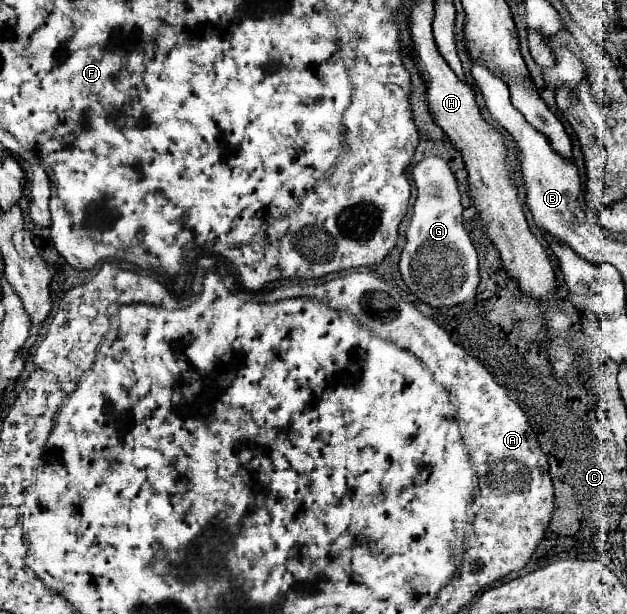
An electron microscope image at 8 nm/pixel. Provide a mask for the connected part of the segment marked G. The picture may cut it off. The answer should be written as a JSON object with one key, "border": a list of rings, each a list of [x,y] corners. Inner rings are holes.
{"border":[[[427,157],[413,167],[413,181],[417,187],[417,201],[407,229],[407,243],[401,251],[401,277],[419,301],[435,309],[471,301],[479,285],[479,261],[477,251],[463,227],[463,207],[459,203],[457,179],[447,161]]]}

